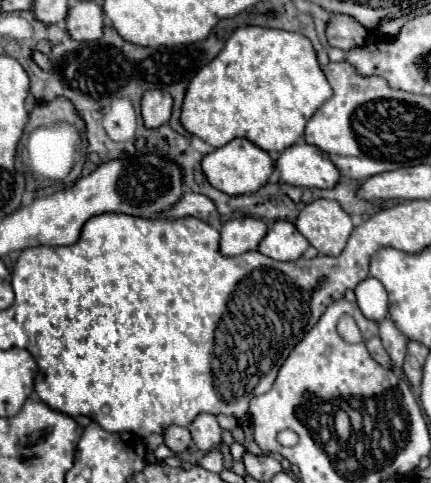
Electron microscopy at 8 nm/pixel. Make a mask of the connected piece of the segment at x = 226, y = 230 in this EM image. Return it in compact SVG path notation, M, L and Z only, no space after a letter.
M242 216L224 222L220 230L220 252L224 256L238 256L258 248L258 242L266 234L266 224L258 218Z

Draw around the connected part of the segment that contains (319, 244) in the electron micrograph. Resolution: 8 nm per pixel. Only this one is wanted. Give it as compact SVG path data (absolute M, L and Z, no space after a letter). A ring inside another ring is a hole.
M314 200L298 214L294 226L320 252L336 256L344 250L352 222L336 200Z

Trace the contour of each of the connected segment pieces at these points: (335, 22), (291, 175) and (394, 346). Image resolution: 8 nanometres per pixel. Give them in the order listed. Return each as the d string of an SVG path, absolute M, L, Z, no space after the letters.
M330 14L330 22L326 26L326 38L330 46L340 50L350 50L352 46L364 44L368 32L362 24L358 24L352 16L346 14Z
M306 142L286 148L274 160L274 166L280 182L300 188L332 188L340 178L340 172L330 162L328 154Z
M384 318L380 322L380 338L384 344L384 350L390 356L390 362L394 366L396 372L402 370L402 362L406 356L406 338L400 334L400 330L394 326L394 322L390 318Z

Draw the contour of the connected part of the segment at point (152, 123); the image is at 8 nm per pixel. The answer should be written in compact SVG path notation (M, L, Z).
M146 90L142 96L142 118L146 128L158 128L170 120L172 96L164 90Z

